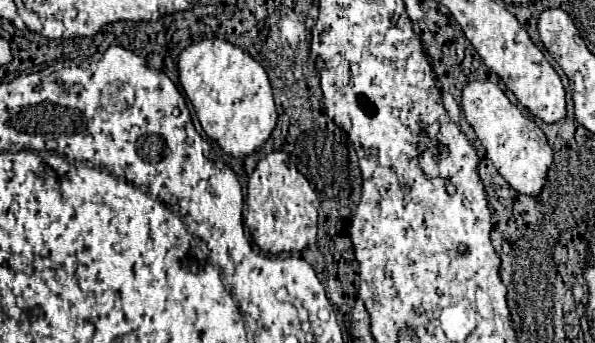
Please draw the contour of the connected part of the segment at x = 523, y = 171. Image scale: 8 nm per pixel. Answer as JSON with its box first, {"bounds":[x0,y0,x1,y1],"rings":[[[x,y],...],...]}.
{"bounds":[461,80,553,198],"rings":[[[489,80],[469,82],[463,88],[461,108],[465,120],[473,126],[479,142],[483,144],[487,158],[493,162],[499,174],[509,182],[509,186],[515,188],[519,194],[531,198],[541,196],[547,184],[547,170],[553,162],[553,150],[541,128],[537,128],[535,122],[525,118],[521,110],[509,102],[505,92]]]}

